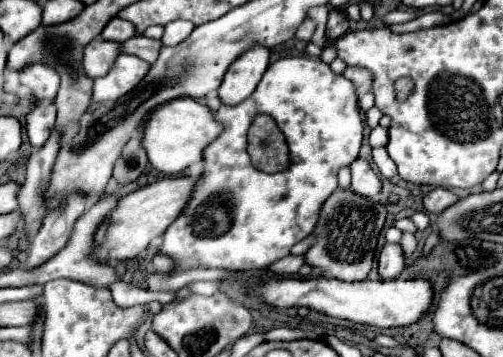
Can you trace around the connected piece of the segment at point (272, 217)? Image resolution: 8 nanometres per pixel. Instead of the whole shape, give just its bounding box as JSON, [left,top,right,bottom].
[161,56,363,274]

